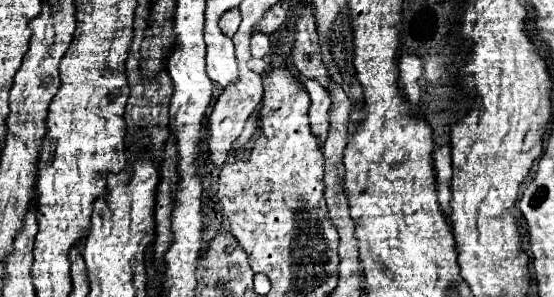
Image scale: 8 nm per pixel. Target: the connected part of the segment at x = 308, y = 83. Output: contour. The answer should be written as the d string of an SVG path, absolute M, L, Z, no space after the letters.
M301 78L309 98L311 98L311 108L309 108L309 120L313 126L313 134L325 142L327 138L327 128L329 128L329 108L331 108L331 98L329 92L313 78Z

